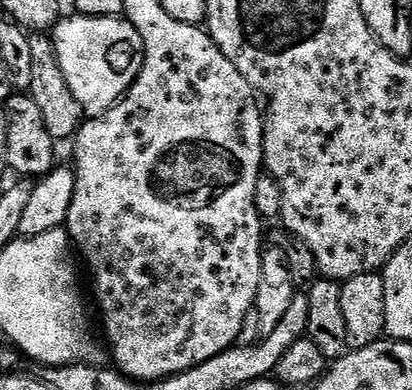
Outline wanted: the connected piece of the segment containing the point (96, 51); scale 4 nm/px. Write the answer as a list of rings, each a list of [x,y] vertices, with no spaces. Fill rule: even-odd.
[[[67,16],[58,19],[51,29],[59,70],[63,70],[63,78],[67,78],[67,86],[71,86],[71,94],[75,94],[82,113],[86,117],[98,116],[116,104],[137,81],[145,57],[143,38],[124,18]]]

